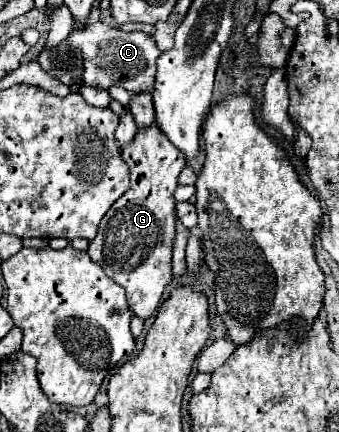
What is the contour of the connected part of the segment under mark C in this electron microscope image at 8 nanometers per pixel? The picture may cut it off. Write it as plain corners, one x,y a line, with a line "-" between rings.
106,22
86,24
84,28
74,28
68,36
68,46
78,50
84,58
82,80
90,86
110,88
122,86
128,92
152,92
156,76
156,60
160,56
154,36
146,32
122,32

